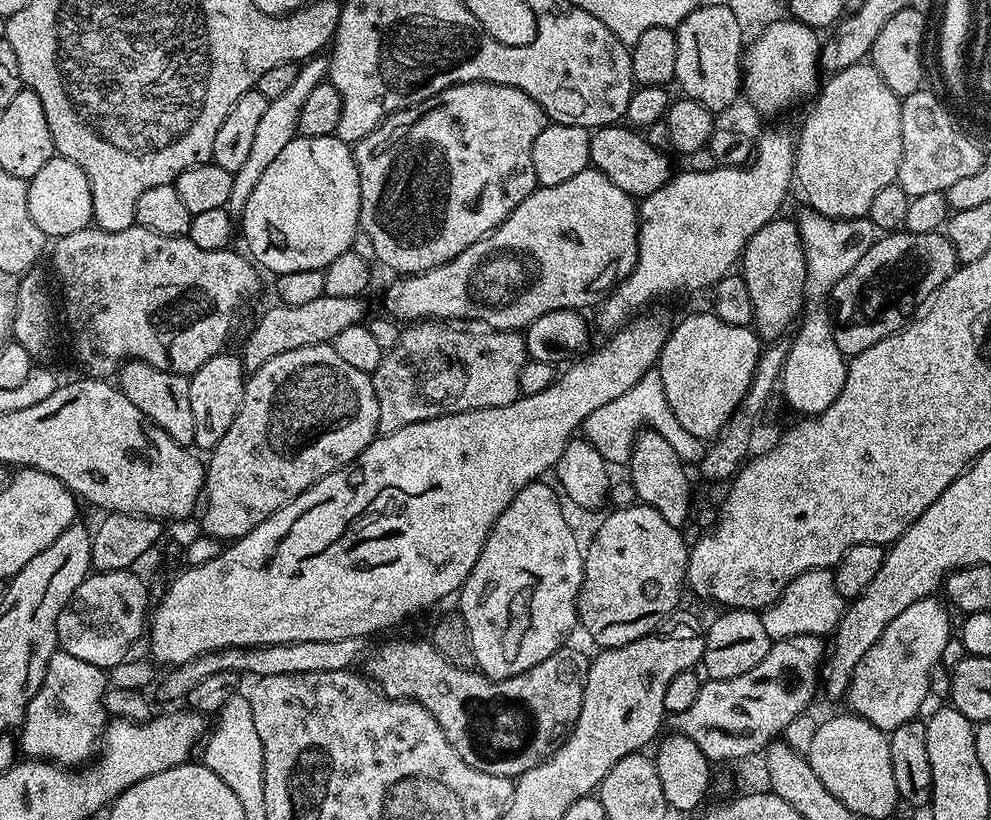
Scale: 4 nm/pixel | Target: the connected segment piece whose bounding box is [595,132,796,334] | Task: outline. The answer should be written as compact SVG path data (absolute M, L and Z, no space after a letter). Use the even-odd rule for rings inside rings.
M764 132L754 144L754 155L747 166L726 168L717 166L709 173L689 170L677 171L654 194L639 201L640 229L638 230L638 258L634 270L621 280L602 303L595 309L596 324L611 334L624 327L637 314L643 313L651 300L668 296L671 292L700 292L711 289L722 277L729 275L732 268L744 255L744 248L762 226L781 215L780 207L788 196L788 187L794 184L796 167L796 145L793 137L784 132Z

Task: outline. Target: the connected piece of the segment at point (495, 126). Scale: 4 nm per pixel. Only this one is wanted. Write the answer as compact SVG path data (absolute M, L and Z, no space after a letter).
M490 82L455 84L440 93L435 97L434 102L427 106L404 108L400 112L390 113L369 136L362 138L352 148L352 156L356 160L360 179L360 228L370 234L370 239L374 242L376 260L384 263L388 268L393 268L396 274L425 272L458 258L458 254L462 254L462 250L474 246L474 242L478 242L483 236L490 235L538 187L534 178L532 151L534 150L534 138L538 138L538 134L542 134L545 123L546 117L542 106L538 106L538 102L534 102L534 98L522 94L522 90L518 90L514 86L502 86Z

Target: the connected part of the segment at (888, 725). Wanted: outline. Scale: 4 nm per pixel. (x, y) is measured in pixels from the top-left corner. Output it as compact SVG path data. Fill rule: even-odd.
M918 603L912 604L886 630L881 634L880 640L862 654L862 662L854 666L854 674L848 683L846 701L853 713L862 717L866 722L878 726L884 732L892 733L895 728L902 726L906 722L917 719L921 715L920 707L924 704L924 699L929 699L928 675L935 664L941 663L942 650L945 649L950 637L953 635L954 628L948 625L949 609L943 603Z

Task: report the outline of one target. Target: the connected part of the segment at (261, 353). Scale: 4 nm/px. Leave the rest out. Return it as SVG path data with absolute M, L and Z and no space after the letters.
M319 296L314 302L305 302L303 306L286 306L277 303L276 308L268 308L260 316L260 321L252 328L248 341L244 344L242 359L249 373L259 370L270 358L278 358L278 354L286 354L286 350L298 350L302 346L326 344L342 334L346 326L354 326L365 319L364 296L354 298L330 298Z

